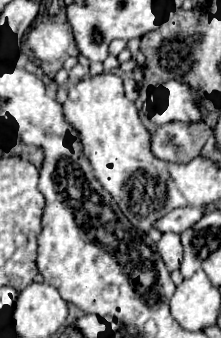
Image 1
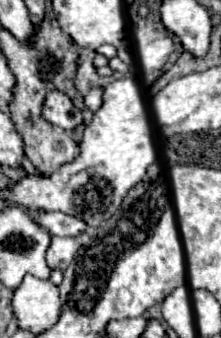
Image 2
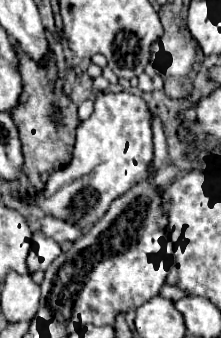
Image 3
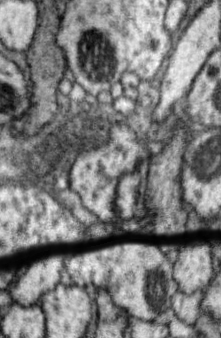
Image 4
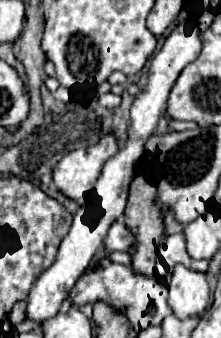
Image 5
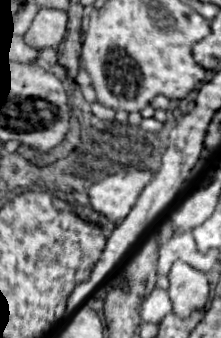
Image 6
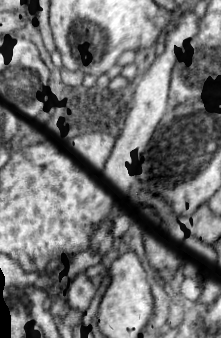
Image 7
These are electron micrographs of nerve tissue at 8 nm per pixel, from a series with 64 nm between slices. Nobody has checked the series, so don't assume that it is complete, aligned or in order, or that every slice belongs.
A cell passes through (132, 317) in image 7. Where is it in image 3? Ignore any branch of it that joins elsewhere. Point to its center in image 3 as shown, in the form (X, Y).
(156, 322)

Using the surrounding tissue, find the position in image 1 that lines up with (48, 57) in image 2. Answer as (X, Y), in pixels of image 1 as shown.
(173, 51)

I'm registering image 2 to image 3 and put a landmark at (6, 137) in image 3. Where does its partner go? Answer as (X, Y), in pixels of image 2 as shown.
(13, 137)

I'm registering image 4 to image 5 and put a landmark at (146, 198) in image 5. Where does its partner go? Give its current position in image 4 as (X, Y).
(160, 207)

